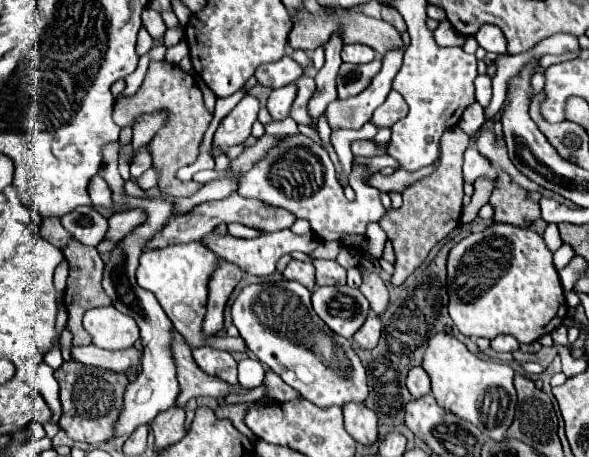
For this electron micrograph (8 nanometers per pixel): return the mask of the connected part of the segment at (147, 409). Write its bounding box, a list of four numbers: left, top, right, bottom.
[103,195,179,437]

